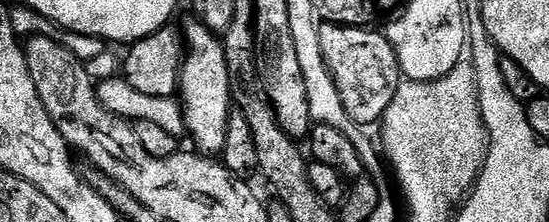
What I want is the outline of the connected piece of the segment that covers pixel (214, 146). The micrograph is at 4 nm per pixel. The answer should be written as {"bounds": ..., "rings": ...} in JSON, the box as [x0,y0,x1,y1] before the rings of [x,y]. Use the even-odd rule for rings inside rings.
{"bounds":[178,19,232,155],"rings":[[[190,19],[186,26],[181,26],[180,32],[184,38],[184,56],[178,93],[186,120],[186,132],[189,140],[194,140],[193,148],[199,154],[218,155],[225,145],[225,135],[228,134],[228,123],[232,114],[230,76],[224,47],[219,34],[200,20]]]}

